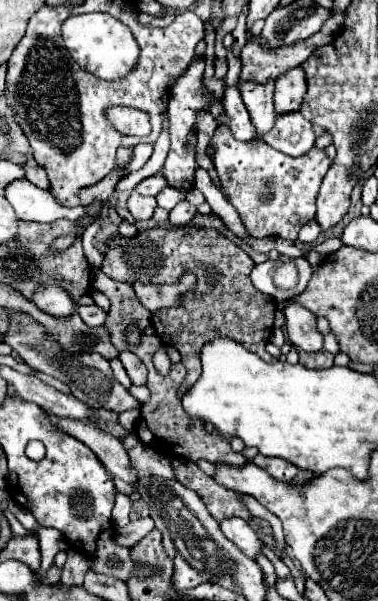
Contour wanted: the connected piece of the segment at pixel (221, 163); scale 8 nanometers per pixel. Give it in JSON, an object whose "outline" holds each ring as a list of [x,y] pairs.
{"outline":[[[227,126],[217,128],[211,144],[217,150],[215,170],[221,180],[223,194],[237,208],[245,230],[253,238],[273,236],[295,242],[301,226],[315,218],[315,194],[333,162],[325,150],[311,148],[305,156],[291,158],[265,142],[239,142]]]}

